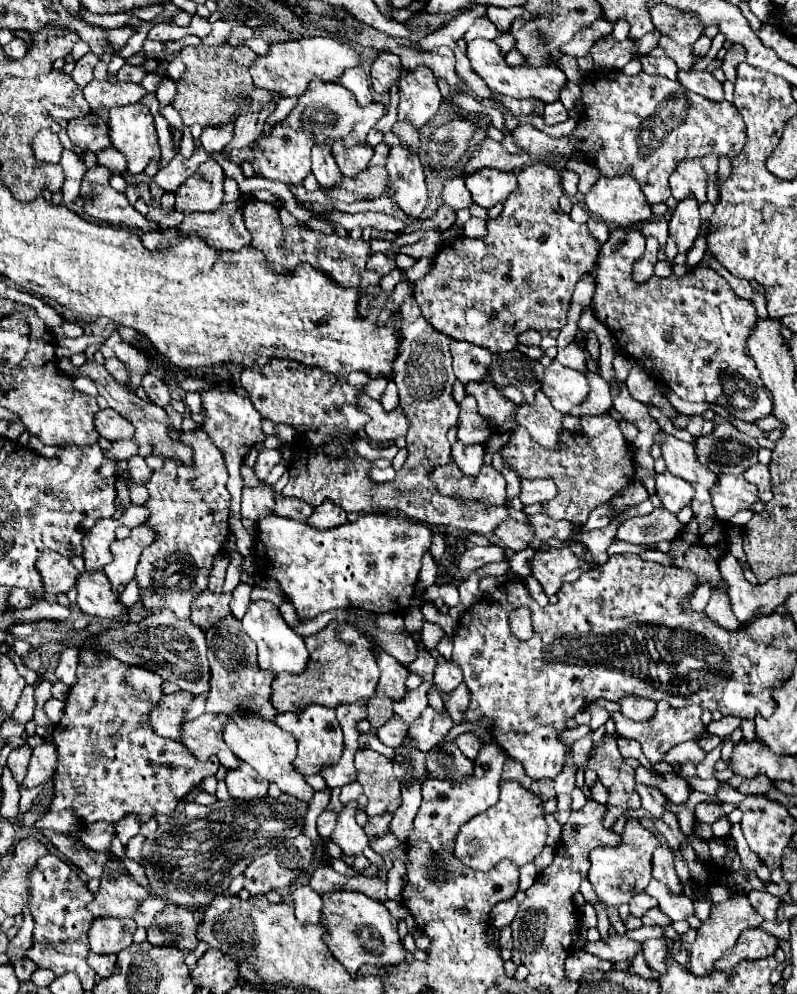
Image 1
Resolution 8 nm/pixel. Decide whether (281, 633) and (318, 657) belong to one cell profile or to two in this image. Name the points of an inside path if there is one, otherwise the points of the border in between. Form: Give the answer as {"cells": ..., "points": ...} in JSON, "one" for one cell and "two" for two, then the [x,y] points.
{"cells":"two","points":[[275,675],[279,675],[280,673],[291,673],[297,675],[301,674],[301,672],[305,670],[309,663],[309,651],[306,647],[304,637]]}

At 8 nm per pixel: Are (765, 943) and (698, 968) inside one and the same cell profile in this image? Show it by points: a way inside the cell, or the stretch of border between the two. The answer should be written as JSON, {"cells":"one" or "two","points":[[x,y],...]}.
{"cells":"two","points":[[716,969],[716,961],[733,949],[743,930],[758,928]]}

